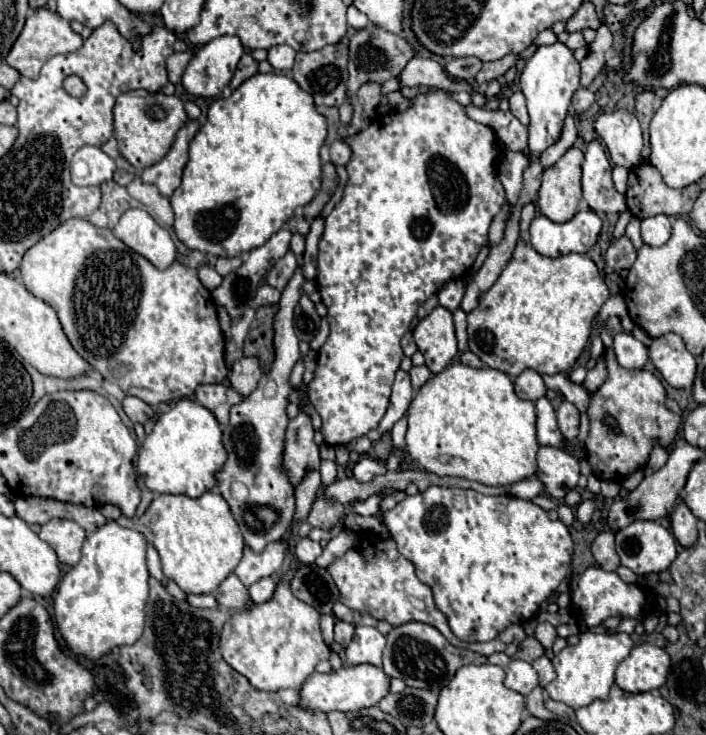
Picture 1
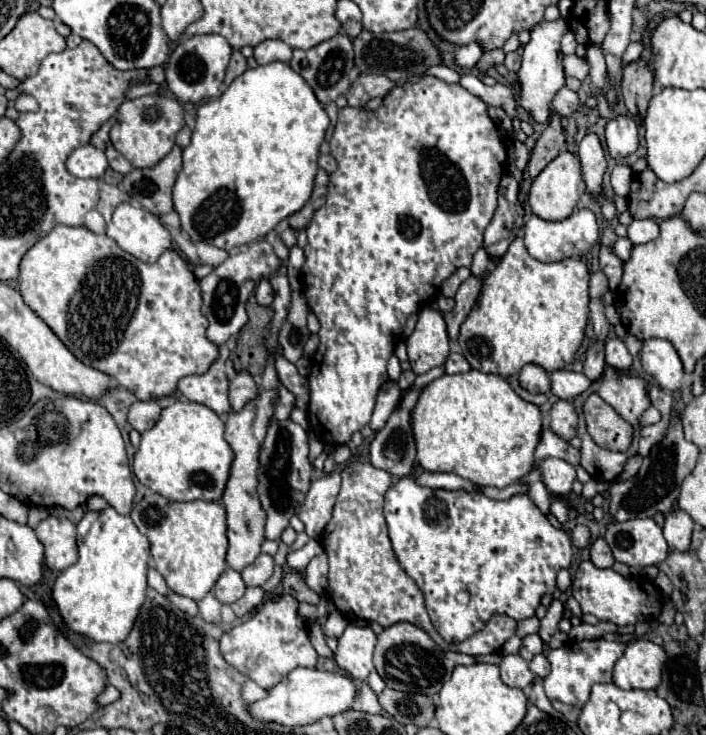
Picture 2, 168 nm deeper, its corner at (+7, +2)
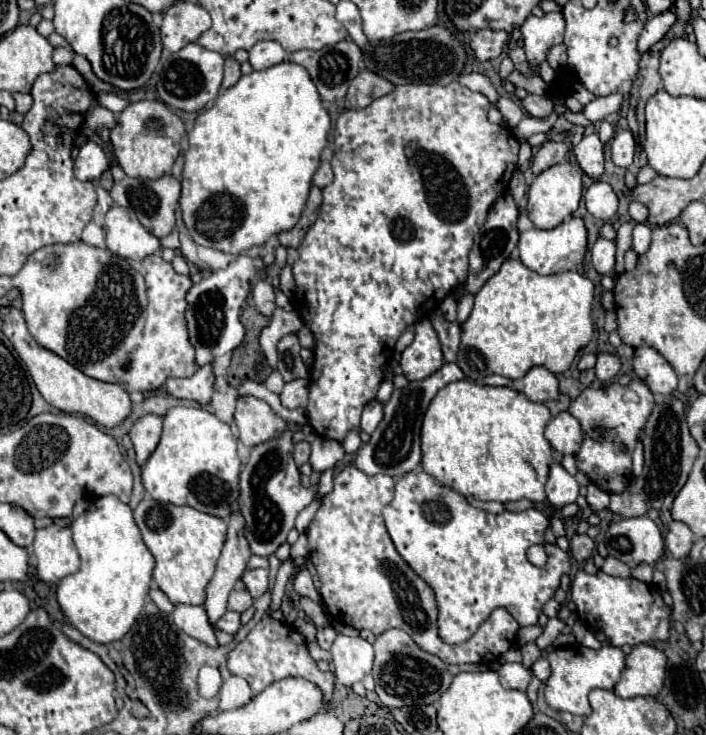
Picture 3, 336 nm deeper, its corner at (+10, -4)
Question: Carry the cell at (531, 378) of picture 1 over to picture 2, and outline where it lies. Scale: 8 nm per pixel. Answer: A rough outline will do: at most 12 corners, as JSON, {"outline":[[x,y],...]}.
{"outline":[[525,365],[517,379],[529,393],[551,391],[549,373]]}

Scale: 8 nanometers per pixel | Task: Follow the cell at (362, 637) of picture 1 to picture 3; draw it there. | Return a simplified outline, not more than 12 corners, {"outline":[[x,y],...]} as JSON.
{"outline":[[338,635],[330,647],[334,675],[346,687],[372,671],[374,649]]}

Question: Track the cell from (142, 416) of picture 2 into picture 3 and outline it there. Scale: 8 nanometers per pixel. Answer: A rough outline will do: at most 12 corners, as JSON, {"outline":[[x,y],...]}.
{"outline":[[144,415],[132,425],[130,439],[138,465],[156,449],[162,417]]}

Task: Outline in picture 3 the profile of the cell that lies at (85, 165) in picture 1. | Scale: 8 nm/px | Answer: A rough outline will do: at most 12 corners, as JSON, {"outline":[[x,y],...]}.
{"outline":[[88,141],[74,161],[80,181],[94,181],[108,169],[100,145]]}

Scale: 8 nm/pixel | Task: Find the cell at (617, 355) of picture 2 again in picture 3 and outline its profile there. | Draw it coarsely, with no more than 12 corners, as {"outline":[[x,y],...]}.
{"outline":[[598,353],[596,377],[612,381],[622,369],[620,357]]}

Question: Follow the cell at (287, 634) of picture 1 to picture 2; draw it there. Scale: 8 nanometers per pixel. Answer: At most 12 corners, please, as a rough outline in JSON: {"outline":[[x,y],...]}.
{"outline":[[291,595],[221,637],[239,673],[271,689],[317,651]]}

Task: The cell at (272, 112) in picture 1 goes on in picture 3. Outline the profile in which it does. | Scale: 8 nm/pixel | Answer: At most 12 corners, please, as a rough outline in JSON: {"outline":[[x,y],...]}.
{"outline":[[304,67],[242,75],[188,133],[192,241],[292,229],[328,143]]}

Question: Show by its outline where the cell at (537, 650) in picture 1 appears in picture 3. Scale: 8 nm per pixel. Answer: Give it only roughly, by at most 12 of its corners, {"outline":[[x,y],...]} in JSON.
{"outline":[[536,643],[520,647],[522,665],[528,669],[542,657]]}

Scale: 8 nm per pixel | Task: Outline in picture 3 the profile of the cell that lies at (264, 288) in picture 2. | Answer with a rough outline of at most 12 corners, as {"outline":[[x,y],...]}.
{"outline":[[258,279],[252,301],[262,315],[270,317],[276,309],[274,287]]}

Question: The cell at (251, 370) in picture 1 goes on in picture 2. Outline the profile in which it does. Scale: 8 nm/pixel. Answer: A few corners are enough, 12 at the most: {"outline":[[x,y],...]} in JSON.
{"outline":[[247,371],[229,381],[233,411],[257,397],[257,383]]}

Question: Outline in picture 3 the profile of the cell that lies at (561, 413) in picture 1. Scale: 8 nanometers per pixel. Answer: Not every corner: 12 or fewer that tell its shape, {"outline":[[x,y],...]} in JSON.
{"outline":[[568,411],[552,417],[544,435],[552,449],[576,455],[586,433]]}

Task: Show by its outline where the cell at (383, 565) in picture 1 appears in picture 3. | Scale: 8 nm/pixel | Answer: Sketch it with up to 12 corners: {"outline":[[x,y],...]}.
{"outline":[[354,465],[308,529],[332,619],[406,631],[444,663],[492,663],[520,625],[494,609],[462,645],[384,527],[394,479]]}

